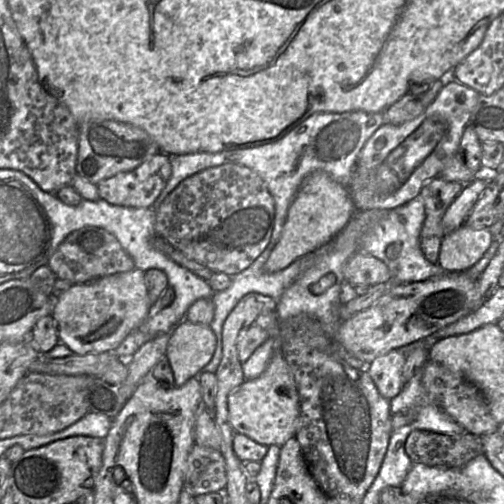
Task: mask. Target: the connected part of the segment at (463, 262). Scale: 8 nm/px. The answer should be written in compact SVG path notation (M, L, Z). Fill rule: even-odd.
M463 224L444 236L439 266L445 272L464 272L483 257L495 240L488 228L475 229Z

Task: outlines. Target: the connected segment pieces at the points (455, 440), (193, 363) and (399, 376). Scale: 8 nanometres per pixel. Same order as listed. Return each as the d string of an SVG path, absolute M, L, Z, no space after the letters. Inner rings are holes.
M415 430L408 436L405 450L413 464L461 468L483 454L483 445L479 436L470 433L444 435Z
M184 320L174 327L164 357L170 363L176 387L202 372L213 357L216 345L217 339L210 325Z
M394 349L367 365L366 370L384 398L391 400L403 389L405 362L406 356L399 349Z

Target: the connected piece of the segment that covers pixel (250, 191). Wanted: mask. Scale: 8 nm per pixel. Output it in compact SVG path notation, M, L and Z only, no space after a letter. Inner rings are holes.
M225 163L204 169L180 182L156 210L155 233L156 236L164 238L187 258L203 264L214 273L224 273L232 277L248 268L267 247L274 226L274 215L275 202L263 179L246 166L235 163Z

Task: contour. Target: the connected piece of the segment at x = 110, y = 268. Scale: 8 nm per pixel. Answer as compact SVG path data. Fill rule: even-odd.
M85 226L70 233L50 257L48 266L58 279L72 284L84 284L135 269L133 259L117 239L106 230L94 226Z

